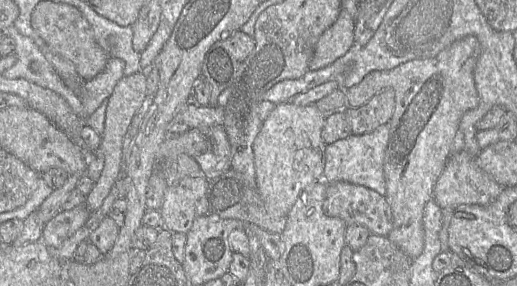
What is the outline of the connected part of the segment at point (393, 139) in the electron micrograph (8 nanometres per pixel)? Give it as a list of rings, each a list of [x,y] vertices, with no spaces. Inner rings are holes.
[[[469,35],[460,40],[455,41],[449,47],[442,50],[437,56],[428,59],[416,59],[408,61],[404,64],[399,65],[398,67],[385,70],[385,71],[373,71],[369,73],[359,84],[346,90],[346,100],[347,107],[357,108],[365,105],[372,97],[380,93],[383,90],[391,89],[395,93],[395,109],[393,116],[389,122],[389,141],[385,152],[384,157],[384,179],[386,184],[386,195],[385,198],[390,206],[392,217],[393,217],[393,228],[390,233],[387,235],[387,238],[396,245],[402,252],[404,252],[412,261],[415,260],[418,256],[421,255],[424,249],[424,228],[423,228],[423,212],[426,203],[433,199],[433,189],[438,180],[439,176],[443,172],[445,165],[452,154],[452,144],[454,136],[459,129],[459,123],[462,116],[469,110],[472,110],[478,106],[479,97],[475,87],[474,82],[474,68],[477,62],[477,59],[481,53],[481,46],[478,39]]]

